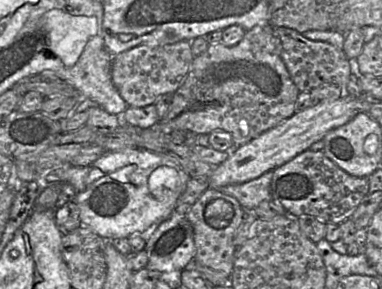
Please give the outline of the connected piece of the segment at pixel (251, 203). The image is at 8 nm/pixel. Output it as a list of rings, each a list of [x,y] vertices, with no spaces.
[[[273,171],[240,184],[229,184],[219,190],[235,197],[243,208],[255,209],[264,200],[271,198]]]

